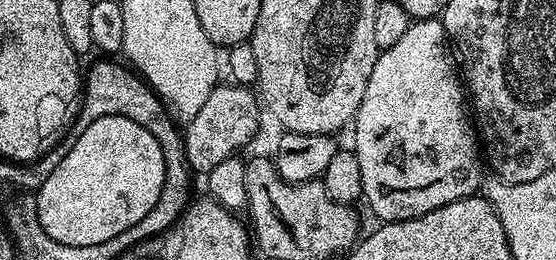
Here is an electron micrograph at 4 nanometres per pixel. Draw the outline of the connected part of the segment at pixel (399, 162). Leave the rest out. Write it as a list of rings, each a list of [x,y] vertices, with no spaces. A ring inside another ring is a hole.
[[[441,18],[411,22],[408,33],[404,33],[396,45],[379,54],[372,77],[368,77],[368,89],[364,89],[364,101],[360,101],[360,109],[352,120],[352,150],[360,161],[364,203],[370,206],[378,221],[395,223],[420,217],[432,213],[432,209],[440,209],[440,205],[467,199],[479,190],[484,179],[484,163],[480,158],[480,139],[468,114],[467,103],[460,67],[452,54],[452,44],[446,37]]]

